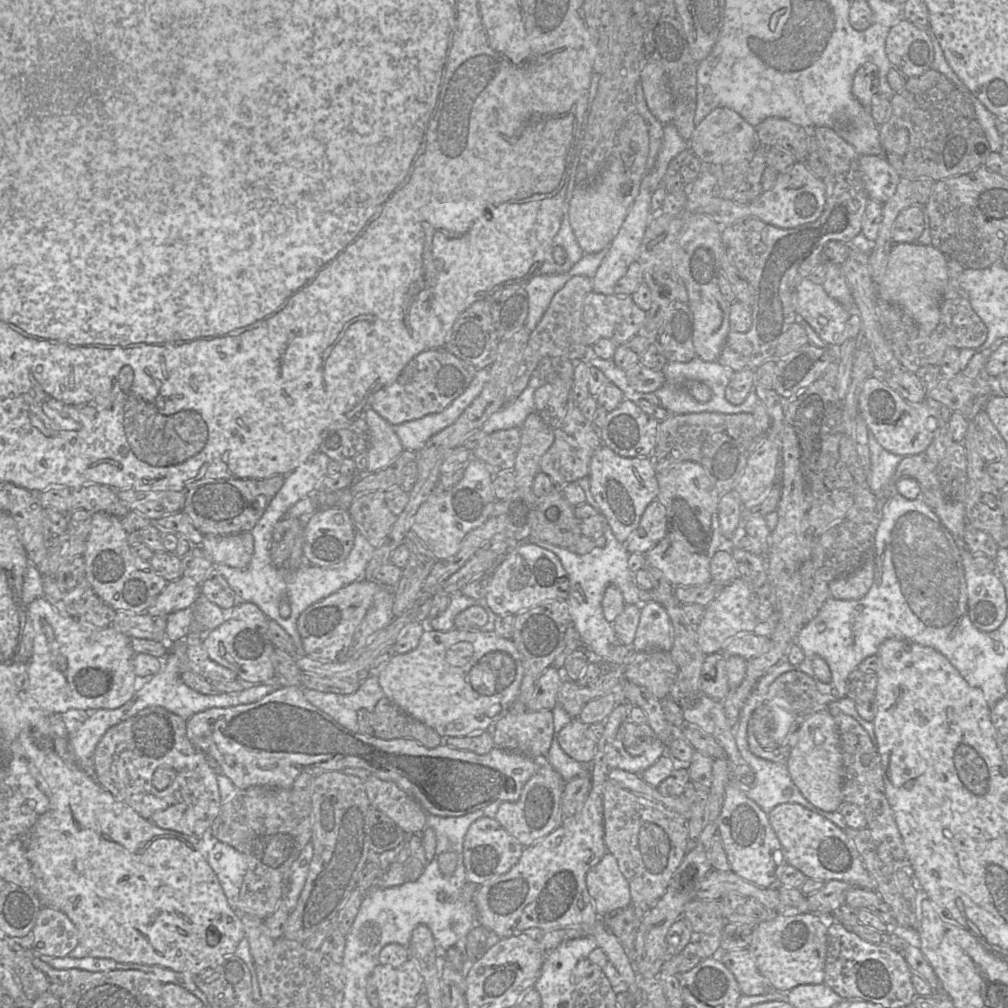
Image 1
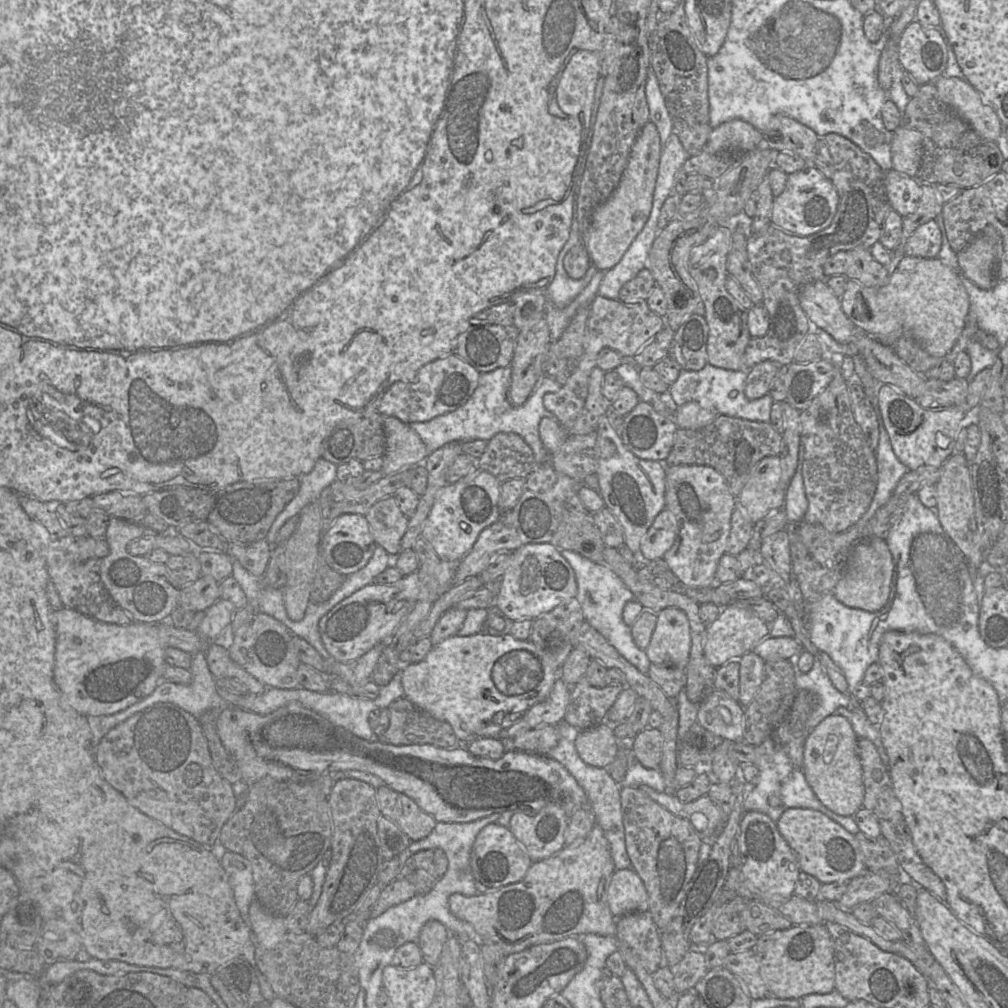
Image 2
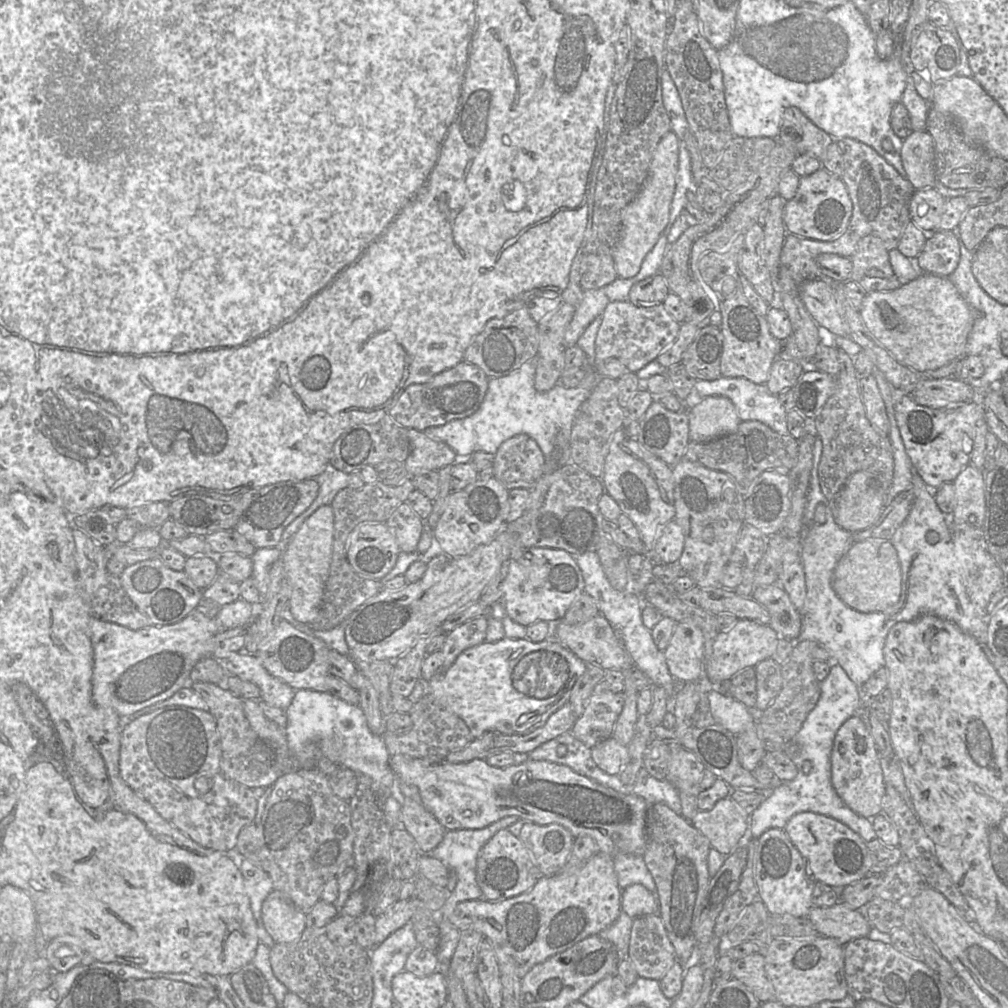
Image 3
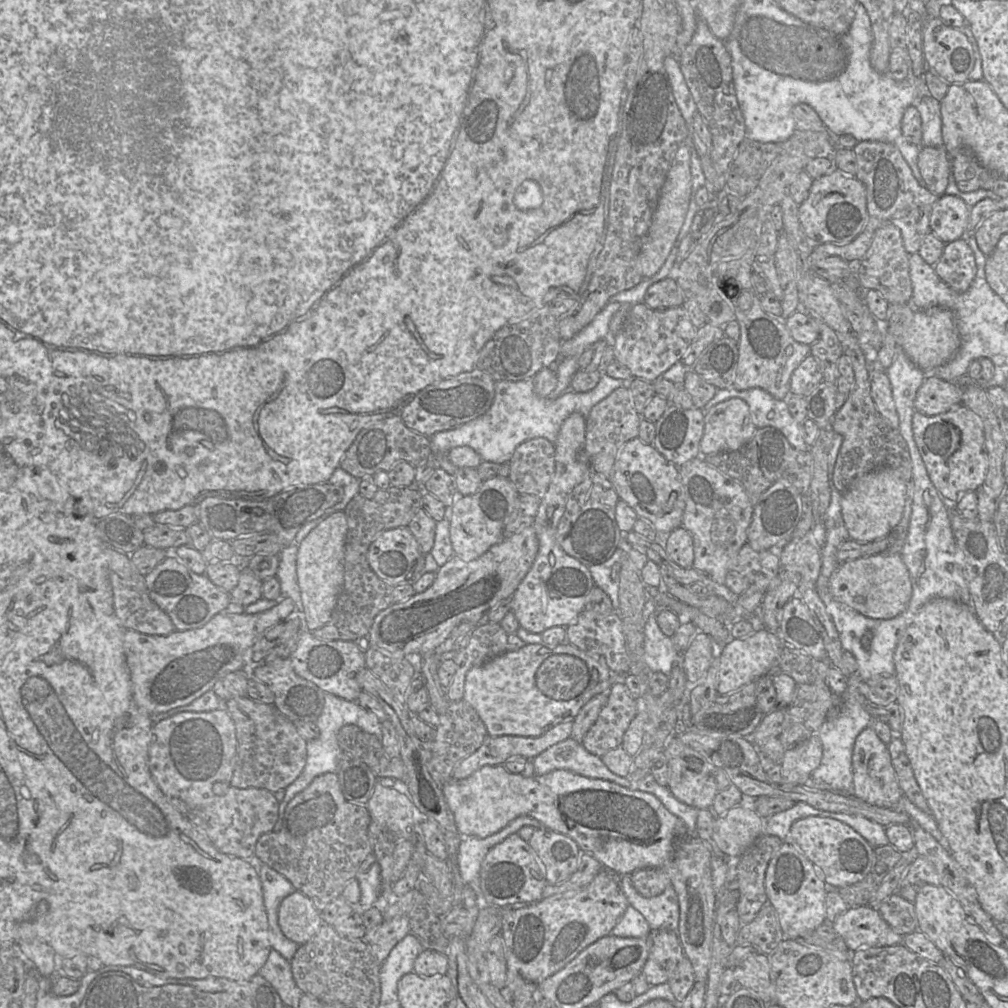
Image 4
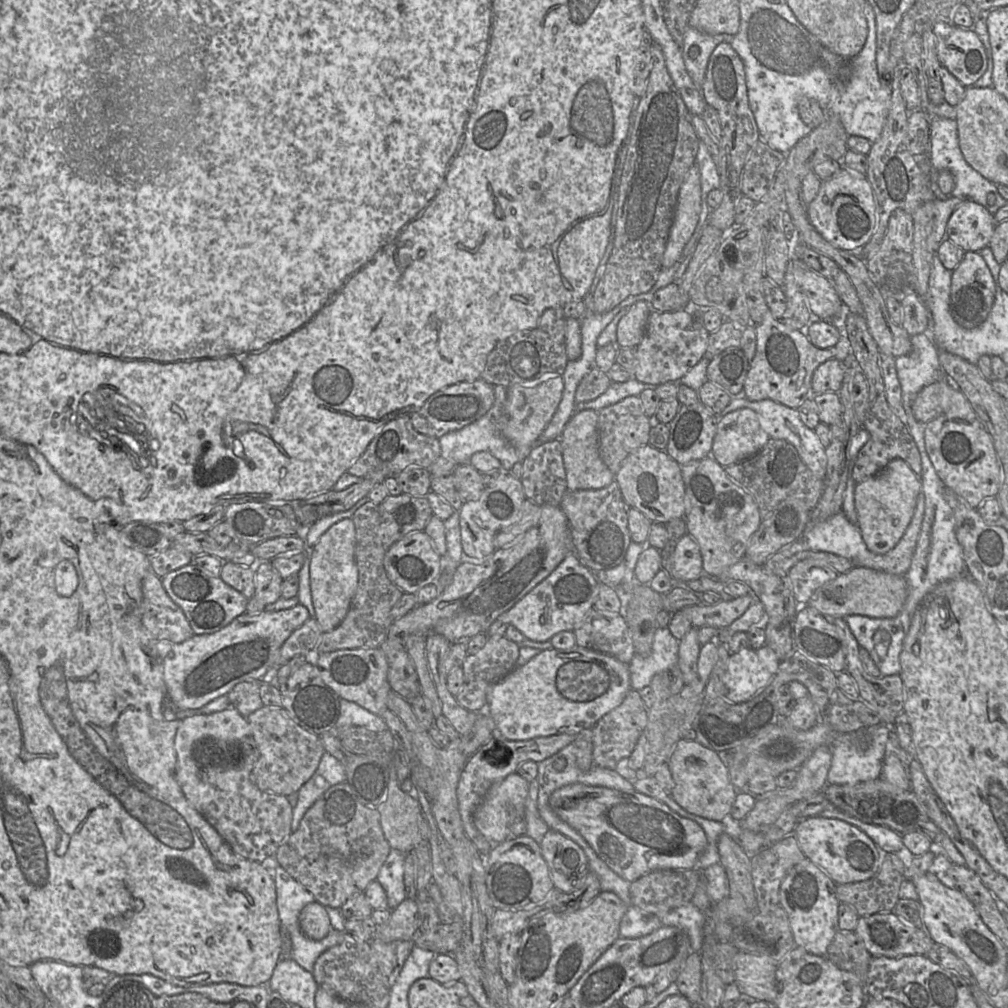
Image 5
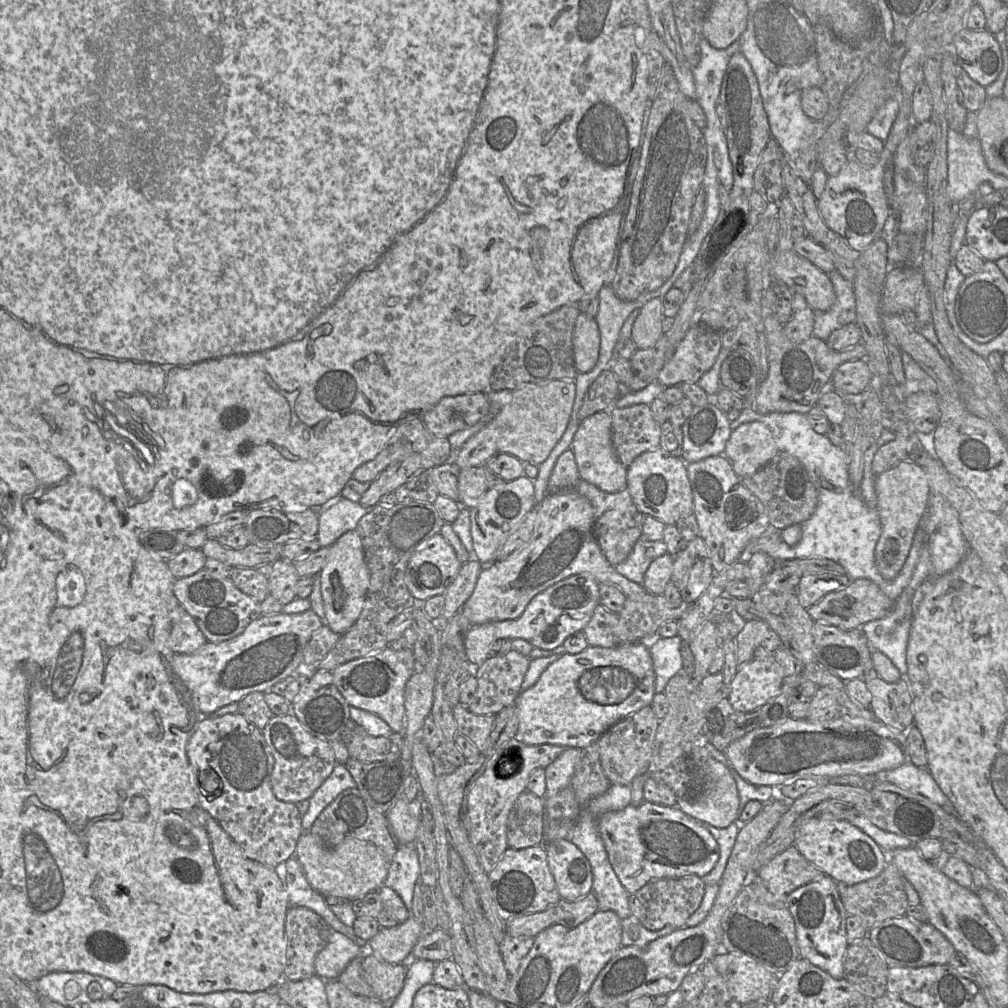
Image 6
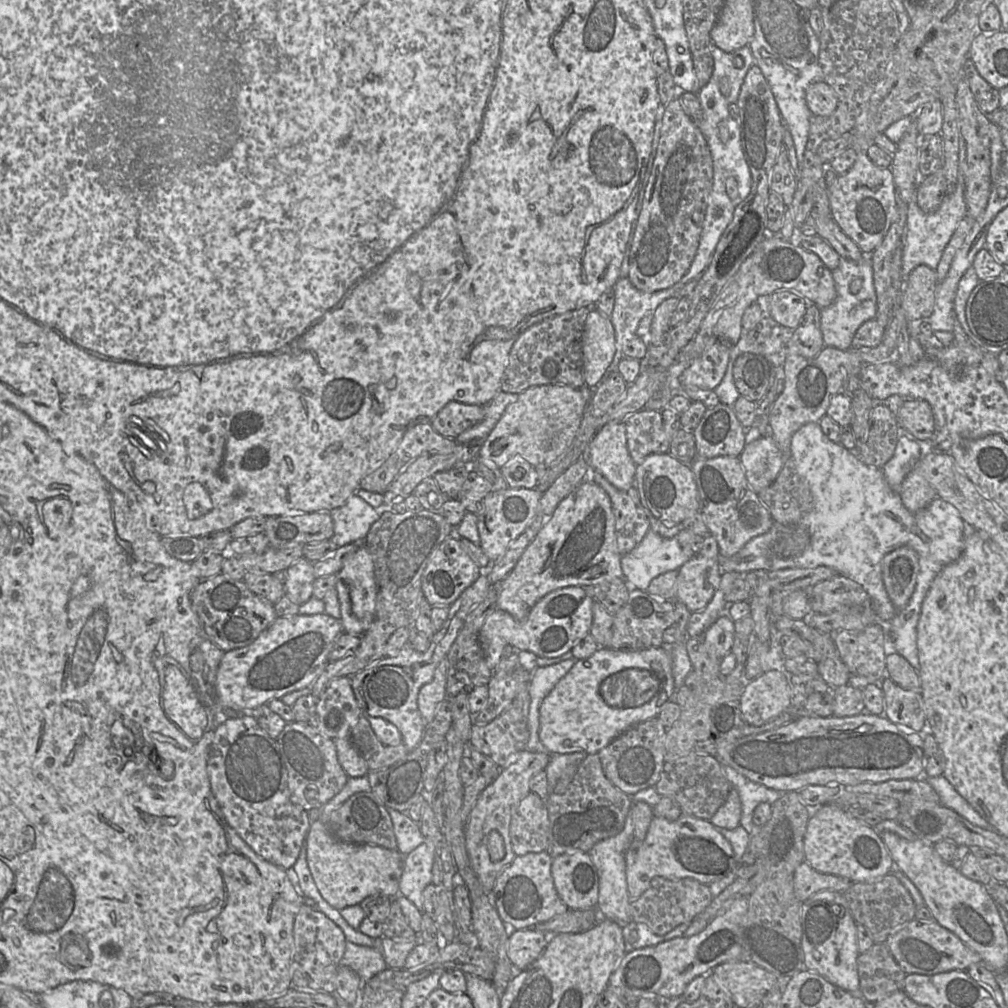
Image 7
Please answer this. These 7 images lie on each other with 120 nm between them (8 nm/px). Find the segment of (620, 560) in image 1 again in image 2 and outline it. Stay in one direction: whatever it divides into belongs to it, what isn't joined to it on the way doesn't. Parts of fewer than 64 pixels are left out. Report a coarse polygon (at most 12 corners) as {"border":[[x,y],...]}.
{"border":[[570,550],[585,621],[647,675],[652,663],[623,620],[636,600],[607,566]]}

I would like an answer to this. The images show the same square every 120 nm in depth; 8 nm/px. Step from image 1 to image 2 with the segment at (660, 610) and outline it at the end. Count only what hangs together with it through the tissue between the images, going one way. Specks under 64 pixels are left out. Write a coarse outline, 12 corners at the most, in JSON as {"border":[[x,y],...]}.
{"border":[[677,608],[657,613],[645,652],[653,664],[685,669],[691,633]]}

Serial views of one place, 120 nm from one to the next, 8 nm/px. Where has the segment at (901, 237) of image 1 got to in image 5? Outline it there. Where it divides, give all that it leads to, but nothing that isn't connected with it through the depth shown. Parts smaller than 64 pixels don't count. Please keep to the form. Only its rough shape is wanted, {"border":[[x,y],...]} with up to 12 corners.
{"border":[[979,252],[952,271],[950,312],[965,329],[988,317],[996,281]]}

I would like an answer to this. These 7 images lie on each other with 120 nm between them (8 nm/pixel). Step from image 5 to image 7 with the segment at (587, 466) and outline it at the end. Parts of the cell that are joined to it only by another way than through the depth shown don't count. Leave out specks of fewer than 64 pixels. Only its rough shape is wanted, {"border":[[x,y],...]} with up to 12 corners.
{"border":[[622,422],[601,427],[584,457],[616,488],[634,485],[637,465]]}

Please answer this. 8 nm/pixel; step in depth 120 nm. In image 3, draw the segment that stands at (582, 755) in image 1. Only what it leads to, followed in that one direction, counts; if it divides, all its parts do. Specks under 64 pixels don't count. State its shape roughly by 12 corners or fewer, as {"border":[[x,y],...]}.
{"border":[[613,736],[595,745],[591,756],[601,770],[618,775],[629,760]]}

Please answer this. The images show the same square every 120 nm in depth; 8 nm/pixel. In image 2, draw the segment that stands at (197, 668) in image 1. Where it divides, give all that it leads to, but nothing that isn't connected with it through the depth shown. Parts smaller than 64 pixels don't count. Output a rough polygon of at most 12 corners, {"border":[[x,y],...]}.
{"border":[[209,642],[203,652],[214,678],[234,678],[248,693],[267,687],[237,664],[228,649]]}

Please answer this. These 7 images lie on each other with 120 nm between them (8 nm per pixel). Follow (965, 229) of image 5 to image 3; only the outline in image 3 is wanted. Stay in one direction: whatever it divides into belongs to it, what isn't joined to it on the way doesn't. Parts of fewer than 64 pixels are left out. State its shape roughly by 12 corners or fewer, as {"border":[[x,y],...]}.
{"border":[[933,188],[915,190],[911,222],[936,231],[946,200]]}

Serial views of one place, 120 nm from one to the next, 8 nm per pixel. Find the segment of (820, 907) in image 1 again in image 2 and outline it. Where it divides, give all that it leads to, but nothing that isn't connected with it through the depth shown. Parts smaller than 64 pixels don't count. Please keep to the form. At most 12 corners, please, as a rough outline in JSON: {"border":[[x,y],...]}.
{"border":[[867,871],[836,904],[849,911],[890,892],[888,876]]}

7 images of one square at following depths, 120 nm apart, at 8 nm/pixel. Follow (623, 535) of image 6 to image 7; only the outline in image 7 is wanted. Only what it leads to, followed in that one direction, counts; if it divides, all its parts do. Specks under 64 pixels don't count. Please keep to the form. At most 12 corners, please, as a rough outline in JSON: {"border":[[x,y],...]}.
{"border":[[592,469],[607,492],[624,556],[651,529],[637,488],[618,489]]}

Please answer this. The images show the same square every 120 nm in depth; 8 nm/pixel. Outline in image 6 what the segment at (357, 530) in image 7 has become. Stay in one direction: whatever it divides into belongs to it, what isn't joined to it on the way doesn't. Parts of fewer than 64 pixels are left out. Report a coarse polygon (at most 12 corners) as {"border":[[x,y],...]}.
{"border":[[338,497],[319,513],[314,537],[330,547],[372,507]]}

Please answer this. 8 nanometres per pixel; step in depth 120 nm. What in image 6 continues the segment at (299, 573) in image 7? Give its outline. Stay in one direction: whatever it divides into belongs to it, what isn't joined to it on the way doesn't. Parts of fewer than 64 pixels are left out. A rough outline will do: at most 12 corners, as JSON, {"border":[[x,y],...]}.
{"border":[[292,561],[265,568],[269,594],[286,605],[296,599],[300,576]]}

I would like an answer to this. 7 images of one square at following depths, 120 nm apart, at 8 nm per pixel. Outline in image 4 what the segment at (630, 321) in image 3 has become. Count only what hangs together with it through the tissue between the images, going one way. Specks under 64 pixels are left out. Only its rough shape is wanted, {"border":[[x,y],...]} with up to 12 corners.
{"border":[[682,306],[629,307],[608,342],[632,378],[653,383],[697,330]]}

